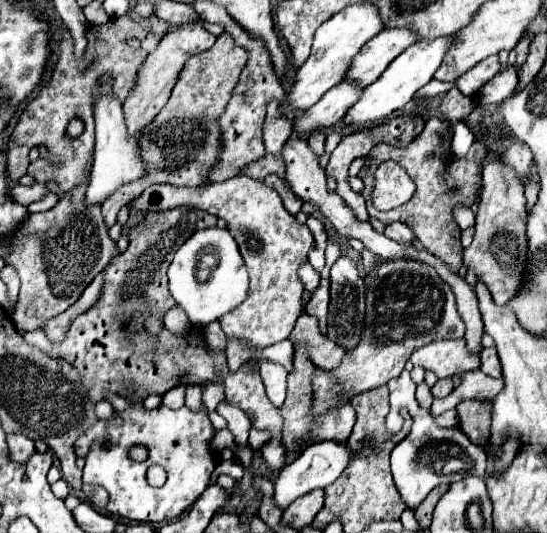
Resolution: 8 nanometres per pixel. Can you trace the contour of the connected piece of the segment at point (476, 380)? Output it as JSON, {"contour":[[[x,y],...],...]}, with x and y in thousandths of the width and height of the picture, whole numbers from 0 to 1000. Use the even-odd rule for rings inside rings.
{"contour":[[[878,692],[845,702],[845,719],[812,749],[793,749],[790,756],[790,779],[801,782],[804,775],[830,767],[837,756],[852,749],[892,749],[899,752],[910,734],[921,726],[921,711],[903,711],[881,700]],[[885,741],[885,745],[881,745]]]}

